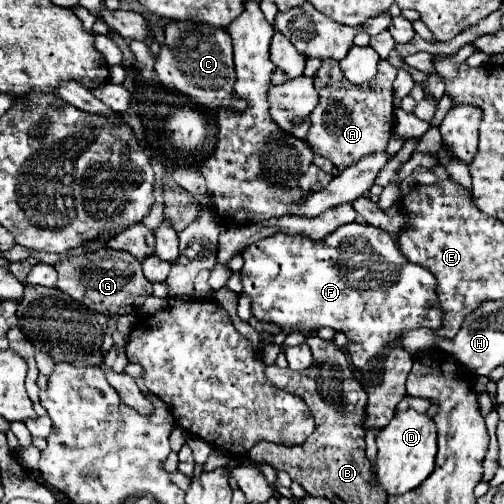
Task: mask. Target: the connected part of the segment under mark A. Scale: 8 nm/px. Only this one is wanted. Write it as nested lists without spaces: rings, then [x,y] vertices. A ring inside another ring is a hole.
[[[324,59],[314,75],[314,87],[320,95],[320,103],[310,115],[310,133],[306,143],[314,153],[330,159],[338,171],[350,167],[364,155],[384,151],[392,135],[394,123],[394,91],[392,83],[396,79],[396,67],[388,61],[378,63],[378,73],[370,83],[352,85],[342,75],[338,61]]]

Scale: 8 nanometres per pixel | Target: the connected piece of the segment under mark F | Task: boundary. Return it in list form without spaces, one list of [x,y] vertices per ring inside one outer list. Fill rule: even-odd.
[[[354,221],[354,223],[348,223],[348,225],[340,227],[340,229],[336,229],[334,233],[324,237],[322,241],[314,241],[314,239],[310,239],[306,235],[294,235],[292,237],[292,235],[286,235],[286,233],[276,233],[272,237],[266,237],[266,239],[256,241],[250,247],[246,247],[242,257],[244,257],[244,267],[242,267],[240,275],[242,275],[244,295],[252,297],[252,301],[254,301],[252,303],[252,315],[256,319],[260,319],[260,321],[278,323],[284,333],[292,333],[292,331],[314,333],[320,327],[332,327],[336,331],[342,331],[348,337],[346,353],[348,353],[350,363],[356,371],[362,373],[362,379],[366,379],[366,381],[370,381],[370,379],[374,379],[378,375],[378,371],[382,369],[382,357],[386,355],[386,349],[392,343],[396,343],[404,331],[410,331],[410,329],[416,329],[416,327],[428,327],[428,329],[440,329],[442,327],[442,307],[438,303],[434,275],[428,269],[424,269],[424,267],[416,267],[414,263],[408,263],[408,259],[404,259],[400,255],[400,247],[396,247],[396,239],[388,231],[382,231],[378,227],[370,227],[366,223],[356,223]]]

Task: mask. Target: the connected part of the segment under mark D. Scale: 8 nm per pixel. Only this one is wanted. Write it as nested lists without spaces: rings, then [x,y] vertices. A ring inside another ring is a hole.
[[[414,409],[396,411],[392,421],[376,437],[376,479],[388,495],[402,495],[418,487],[432,471],[436,457],[436,425],[428,413]]]

